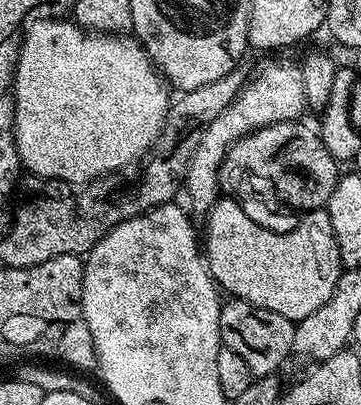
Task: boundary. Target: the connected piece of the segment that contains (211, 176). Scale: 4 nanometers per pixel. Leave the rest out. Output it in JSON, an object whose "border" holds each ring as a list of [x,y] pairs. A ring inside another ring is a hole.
{"border":[[[278,62],[275,66],[266,66],[258,75],[251,77],[242,91],[208,124],[198,135],[194,148],[190,152],[190,163],[184,179],[184,194],[190,197],[189,209],[199,216],[205,215],[219,197],[218,170],[226,158],[226,152],[234,147],[245,134],[259,130],[261,126],[271,126],[277,122],[292,122],[299,117],[301,110],[307,109],[304,100],[304,80],[297,65],[289,66]]]}

